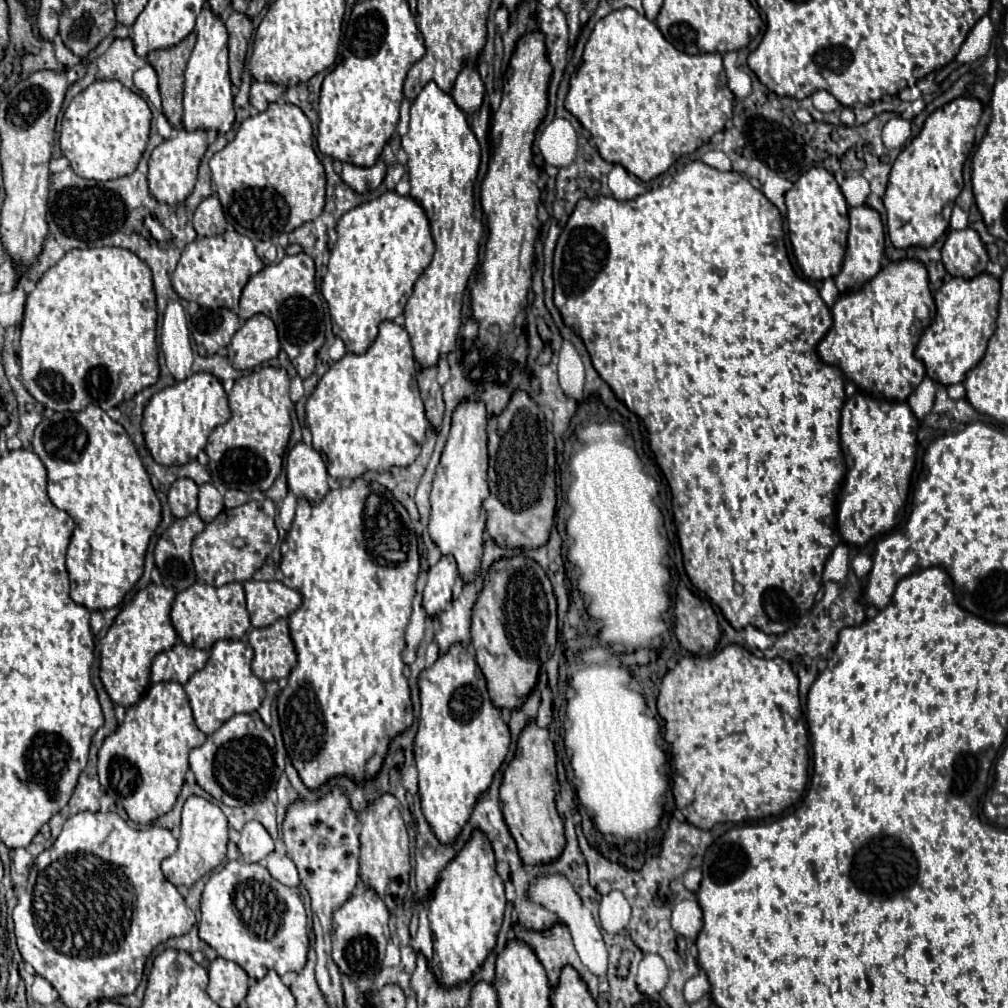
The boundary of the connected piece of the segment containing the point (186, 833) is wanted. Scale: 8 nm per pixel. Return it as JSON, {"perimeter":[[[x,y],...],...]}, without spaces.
{"perimeter":[[[192,796],[186,800],[182,808],[182,826],[180,826],[180,838],[178,838],[178,850],[162,862],[164,876],[174,886],[192,886],[202,876],[210,874],[216,866],[222,864],[226,858],[226,844],[228,844],[228,820],[222,814],[222,810],[200,796]]]}

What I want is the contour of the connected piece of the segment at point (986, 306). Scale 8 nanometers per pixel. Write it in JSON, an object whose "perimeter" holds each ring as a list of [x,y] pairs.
{"perimeter":[[[988,272],[976,278],[950,278],[946,280],[934,296],[936,318],[926,328],[916,356],[924,362],[926,374],[940,384],[962,382],[966,372],[978,364],[986,352],[986,344],[996,330],[998,300],[1000,300],[1000,280]]]}

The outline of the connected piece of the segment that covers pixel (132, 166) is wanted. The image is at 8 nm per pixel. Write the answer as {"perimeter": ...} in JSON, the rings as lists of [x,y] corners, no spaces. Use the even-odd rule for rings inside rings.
{"perimeter":[[[96,80],[86,90],[82,90],[66,108],[64,120],[62,120],[62,134],[60,134],[60,148],[64,156],[70,160],[72,170],[80,178],[88,180],[116,180],[122,176],[128,176],[136,170],[138,160],[148,144],[148,132],[150,132],[150,108],[148,102],[140,96],[128,90],[124,84],[116,80]]]}

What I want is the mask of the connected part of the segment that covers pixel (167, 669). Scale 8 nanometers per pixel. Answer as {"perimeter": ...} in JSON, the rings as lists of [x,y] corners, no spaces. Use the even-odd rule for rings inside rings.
{"perimeter":[[[176,642],[174,648],[160,652],[152,662],[152,676],[150,680],[156,682],[188,682],[196,670],[204,668],[204,662],[208,662],[208,652],[198,650],[192,646],[186,646],[182,642]]]}

